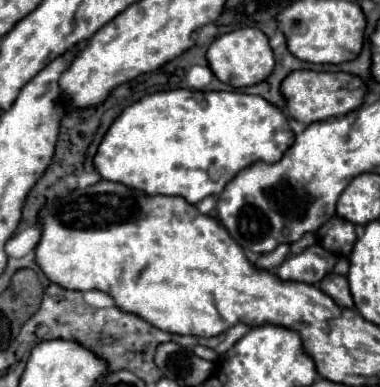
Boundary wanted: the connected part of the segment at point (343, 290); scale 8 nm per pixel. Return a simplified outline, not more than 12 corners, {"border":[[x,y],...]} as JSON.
{"border":[[329,274],[319,288],[339,306],[355,308],[345,276]]}

